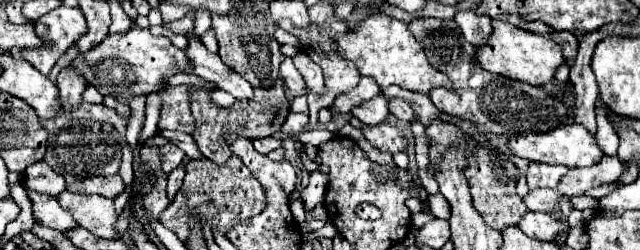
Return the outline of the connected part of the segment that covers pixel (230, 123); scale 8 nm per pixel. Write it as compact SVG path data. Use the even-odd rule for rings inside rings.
M272 85L270 89L254 87L254 99L252 101L236 101L232 107L220 107L210 99L212 89L192 89L190 93L190 111L196 123L196 131L192 133L196 145L200 147L202 155L214 163L224 163L230 157L230 149L226 141L222 139L222 133L234 131L248 139L274 135L282 129L282 123L286 121L290 113L290 103L284 95L284 85Z

